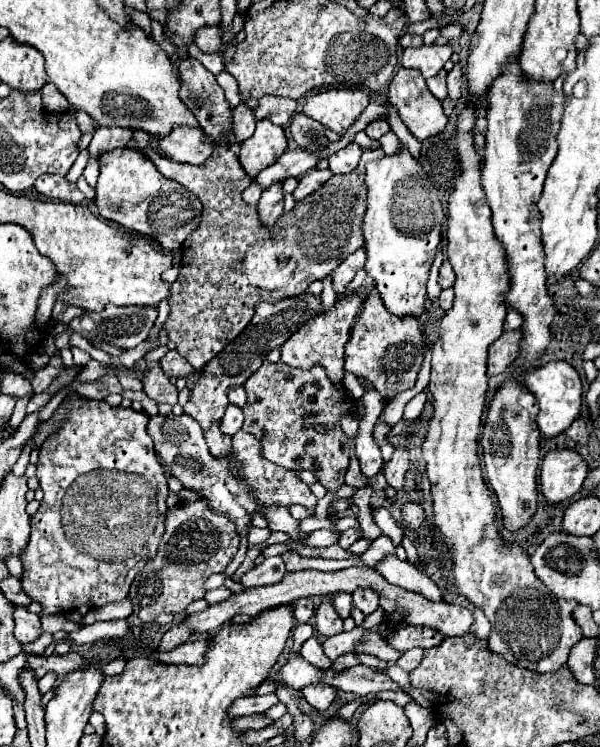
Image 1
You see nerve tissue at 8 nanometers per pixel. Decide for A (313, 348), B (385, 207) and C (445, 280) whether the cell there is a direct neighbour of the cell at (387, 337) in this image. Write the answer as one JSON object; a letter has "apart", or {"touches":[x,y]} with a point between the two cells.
{"A":{"touches":[352,327]},"B":{"touches":[387,309]},"C":"apart"}

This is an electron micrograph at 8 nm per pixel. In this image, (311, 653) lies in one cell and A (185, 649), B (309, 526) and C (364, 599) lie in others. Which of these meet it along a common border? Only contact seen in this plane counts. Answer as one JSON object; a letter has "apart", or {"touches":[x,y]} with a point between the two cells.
{"A":"apart","B":"apart","C":"apart"}

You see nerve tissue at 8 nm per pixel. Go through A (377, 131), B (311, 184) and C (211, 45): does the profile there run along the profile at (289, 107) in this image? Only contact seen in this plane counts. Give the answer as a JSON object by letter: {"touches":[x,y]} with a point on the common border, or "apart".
{"A":"apart","B":"apart","C":"apart"}

